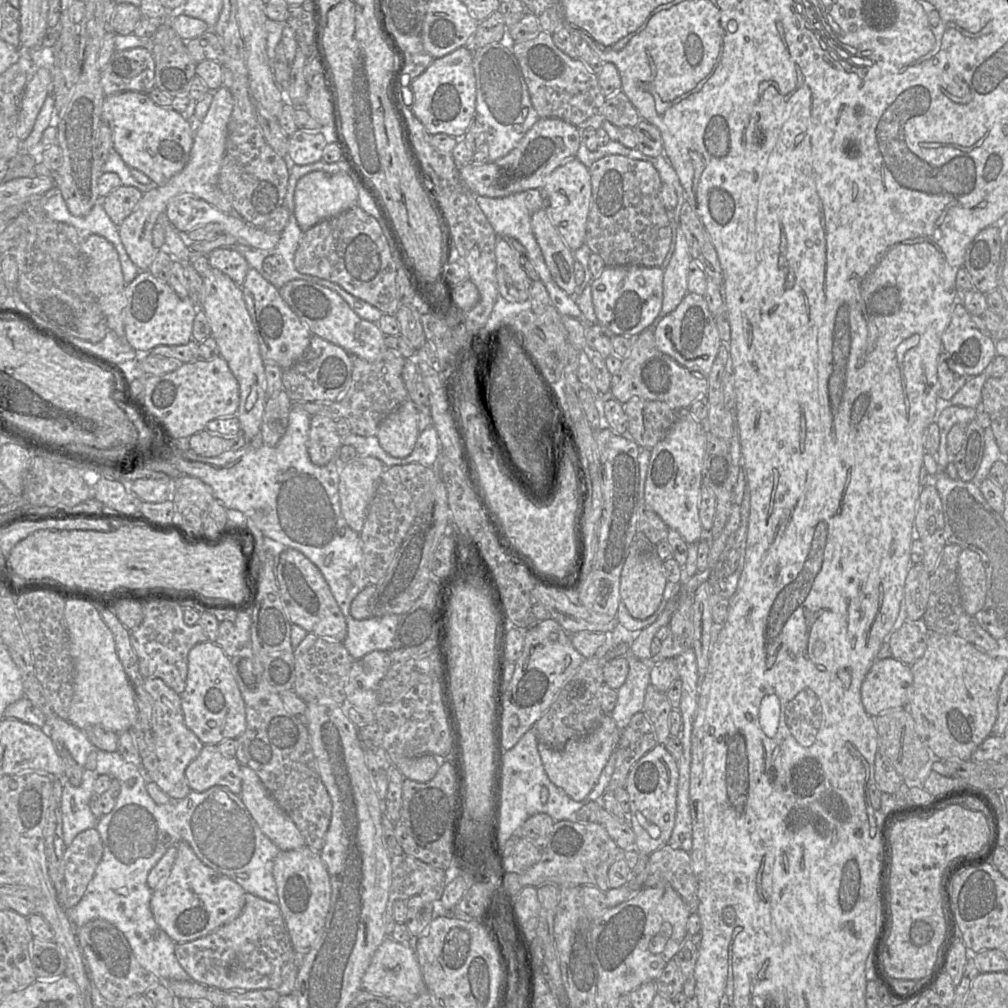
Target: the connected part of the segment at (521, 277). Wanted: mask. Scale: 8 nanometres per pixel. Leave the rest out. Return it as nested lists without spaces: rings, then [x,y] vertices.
[[[498,237],[495,255],[499,294],[512,303],[526,301],[532,280],[521,267],[517,254],[508,239]]]

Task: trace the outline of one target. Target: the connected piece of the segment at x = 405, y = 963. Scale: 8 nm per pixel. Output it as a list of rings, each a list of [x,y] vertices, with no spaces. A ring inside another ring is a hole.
[[[386,937],[375,951],[362,978],[362,989],[401,1002],[409,1002],[426,990],[421,967],[413,945]]]

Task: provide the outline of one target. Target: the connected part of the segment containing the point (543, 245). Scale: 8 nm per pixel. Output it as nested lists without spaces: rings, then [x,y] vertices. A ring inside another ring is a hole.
[[[540,209],[532,215],[531,227],[556,284],[568,295],[577,295],[574,252],[553,226],[545,209]]]

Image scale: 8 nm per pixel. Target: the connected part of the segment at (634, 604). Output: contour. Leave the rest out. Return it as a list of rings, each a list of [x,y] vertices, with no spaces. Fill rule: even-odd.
[[[637,532],[621,572],[621,602],[634,618],[647,619],[660,607],[667,583],[663,560],[659,558],[650,541],[642,533]]]

